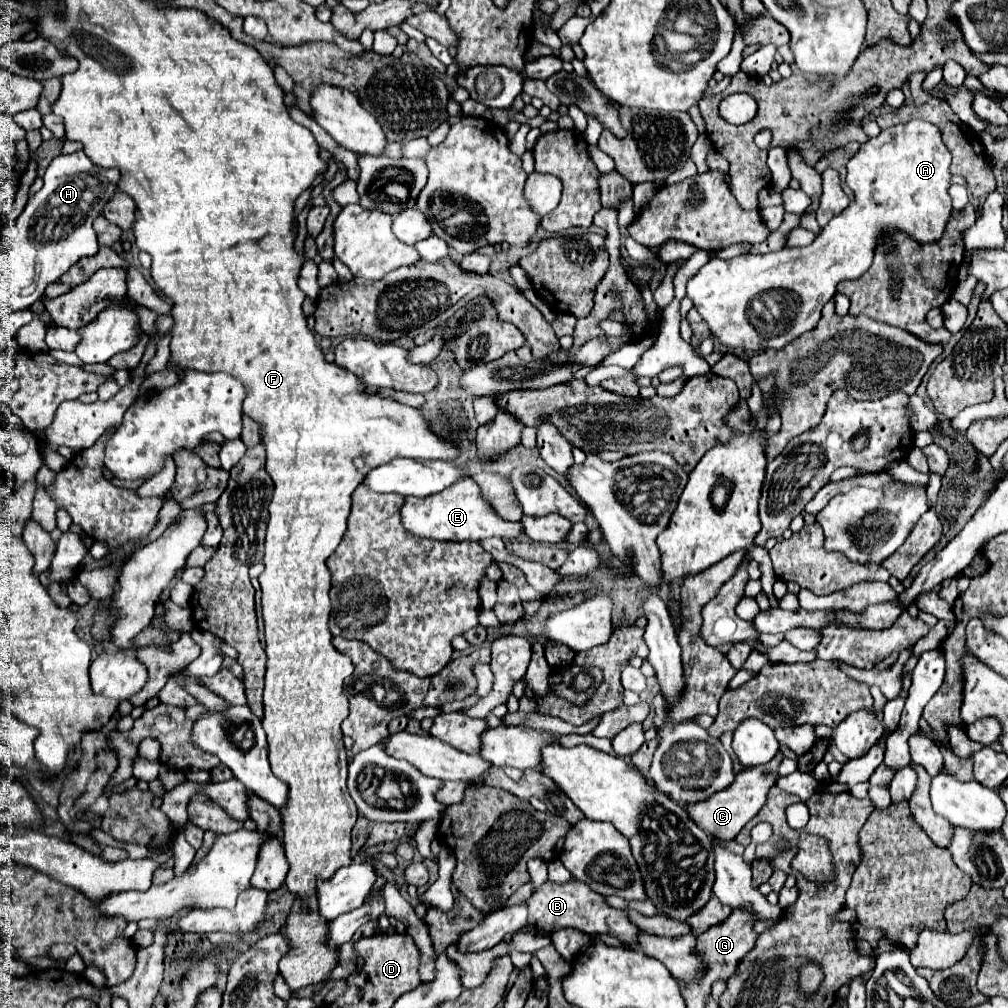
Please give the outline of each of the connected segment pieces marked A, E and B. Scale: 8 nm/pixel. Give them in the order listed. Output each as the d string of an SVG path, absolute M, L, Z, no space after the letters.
M915 119L889 129L883 129L875 139L869 139L847 163L847 185L853 191L851 205L833 217L815 241L807 247L787 249L767 255L741 255L729 261L713 257L697 275L687 281L687 297L707 323L711 335L729 349L763 353L765 349L781 349L805 331L811 331L823 305L833 299L835 287L845 279L861 277L873 263L877 239L889 231L903 231L917 243L933 243L941 239L945 223L953 211L951 205L951 155L935 125Z
M457 479L453 487L445 487L437 495L429 497L405 497L405 503L399 509L401 523L409 535L435 541L481 541L487 537L515 539L521 535L521 523L511 523L501 519L489 503L481 497L477 483L469 479Z
M571 879L567 883L545 881L527 899L527 907L529 907L529 919L527 919L527 923L535 931L553 933L553 931L559 931L559 929L565 929L565 927L573 927L573 929L579 929L579 931L589 933L589 935L593 935L593 933L595 935L607 933L607 935L619 937L629 947L633 947L635 941L637 941L639 927L635 927L621 909L609 907L599 893L595 893L593 889L589 889L589 885L585 885L585 883L577 881L577 879Z

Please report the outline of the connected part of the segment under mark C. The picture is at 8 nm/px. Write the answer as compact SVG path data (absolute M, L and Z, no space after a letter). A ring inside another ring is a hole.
M779 753L767 765L753 767L749 771L737 773L735 775L735 781L729 787L725 787L725 791L713 793L709 799L703 799L701 803L689 803L689 807L685 807L687 813L689 813L689 817L703 831L707 831L711 837L717 837L717 839L735 839L735 835L745 827L745 823L751 821L759 813L759 809L765 805L767 791L771 789L771 785L779 777L777 775L777 765L779 765L781 759L783 759L783 753Z

